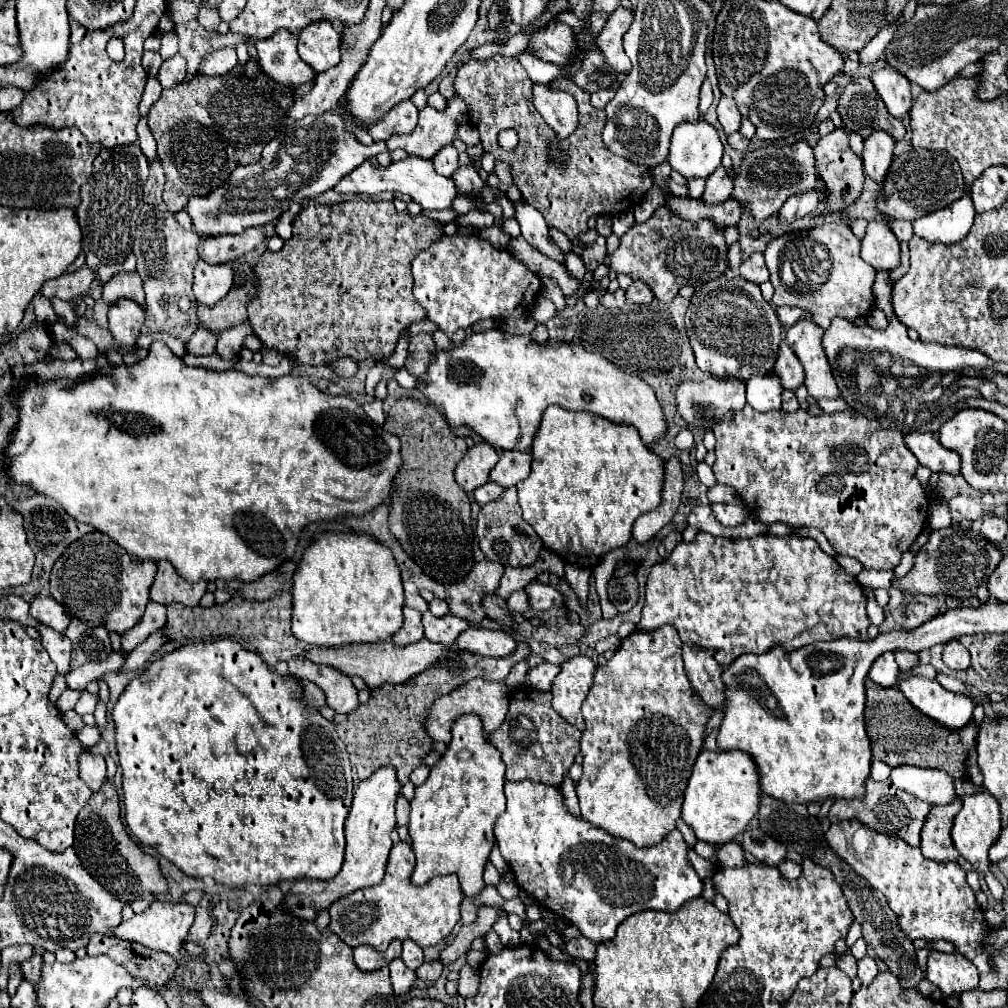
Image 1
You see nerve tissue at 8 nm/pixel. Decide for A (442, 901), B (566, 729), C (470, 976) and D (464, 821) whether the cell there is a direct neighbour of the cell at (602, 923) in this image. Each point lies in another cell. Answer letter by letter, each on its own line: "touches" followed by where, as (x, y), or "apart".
A: apart
B: touches (534, 781)
C: apart
D: touches (501, 813)

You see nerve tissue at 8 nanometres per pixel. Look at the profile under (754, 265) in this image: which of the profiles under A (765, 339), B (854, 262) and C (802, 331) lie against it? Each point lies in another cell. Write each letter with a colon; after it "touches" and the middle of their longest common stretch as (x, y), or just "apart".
A: touches (747, 280)
B: touches (765, 265)
C: apart

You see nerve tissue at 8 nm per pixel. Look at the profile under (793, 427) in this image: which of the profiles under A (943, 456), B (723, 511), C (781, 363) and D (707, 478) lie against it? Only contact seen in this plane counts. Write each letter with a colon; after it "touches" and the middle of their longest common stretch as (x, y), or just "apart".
A: touches (909, 449)
B: touches (746, 508)
C: apart
D: touches (714, 475)

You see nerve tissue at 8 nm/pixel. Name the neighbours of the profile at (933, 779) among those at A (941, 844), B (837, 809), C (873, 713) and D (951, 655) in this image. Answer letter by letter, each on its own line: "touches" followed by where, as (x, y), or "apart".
A: touches (946, 804)
B: touches (910, 792)
C: touches (927, 768)
D: apart

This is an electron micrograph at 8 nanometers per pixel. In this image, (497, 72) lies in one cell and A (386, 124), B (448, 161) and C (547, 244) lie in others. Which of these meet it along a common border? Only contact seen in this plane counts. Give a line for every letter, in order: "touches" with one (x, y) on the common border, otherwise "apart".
A: apart
B: apart
C: touches (540, 211)

